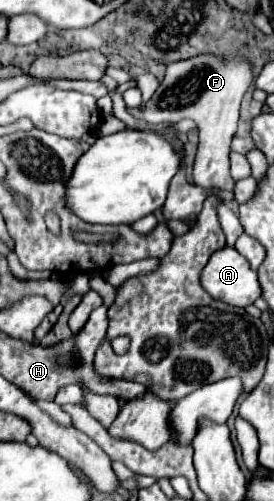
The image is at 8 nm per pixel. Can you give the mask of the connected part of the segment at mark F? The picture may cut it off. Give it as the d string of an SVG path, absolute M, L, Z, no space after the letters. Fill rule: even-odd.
M199 55L195 59L177 61L167 67L165 79L161 81L159 91L145 103L143 109L127 109L135 119L143 119L147 123L165 123L165 121L181 121L193 119L199 127L199 147L193 165L193 181L205 189L234 190L235 179L229 173L231 139L237 131L239 105L251 83L251 69L247 61L233 59L221 61L211 55ZM169 109L177 109L171 111ZM175 113L175 119L169 115Z

